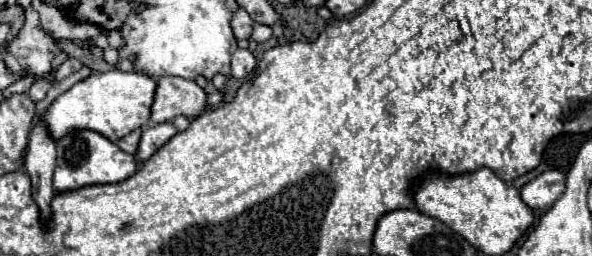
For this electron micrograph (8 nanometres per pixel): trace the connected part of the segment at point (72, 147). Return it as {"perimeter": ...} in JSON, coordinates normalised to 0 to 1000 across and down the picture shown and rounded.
{"perimeter":[[[123,512],[113,535],[96,551],[96,652],[90,691],[93,754],[127,746],[147,723],[171,715],[201,715],[221,691],[231,668],[228,621],[218,598],[208,598],[194,559],[177,543],[160,512]]]}

